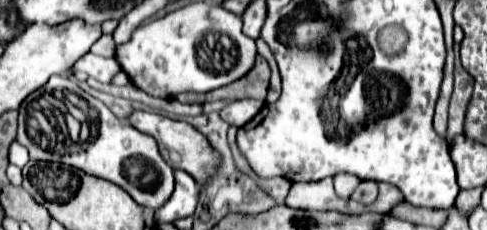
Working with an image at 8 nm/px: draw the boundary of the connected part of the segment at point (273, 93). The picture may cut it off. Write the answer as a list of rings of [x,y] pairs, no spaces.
[[[268,57],[268,61],[270,61],[270,67],[272,67],[272,81],[270,81],[270,89],[268,89],[268,103],[276,103],[278,101],[278,97],[280,97],[280,85],[282,85],[282,81],[280,81],[280,73],[278,73],[278,65],[276,65],[276,61],[272,59],[272,57]]]

